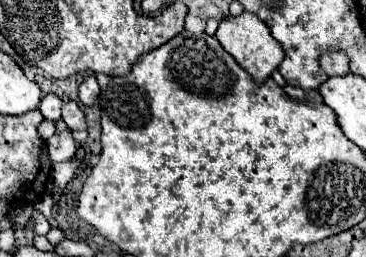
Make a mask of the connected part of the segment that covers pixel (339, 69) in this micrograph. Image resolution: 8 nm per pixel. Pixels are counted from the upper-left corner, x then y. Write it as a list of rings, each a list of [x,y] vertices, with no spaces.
[[[331,49],[319,57],[319,65],[329,77],[345,75],[349,73],[349,55],[341,49]]]

